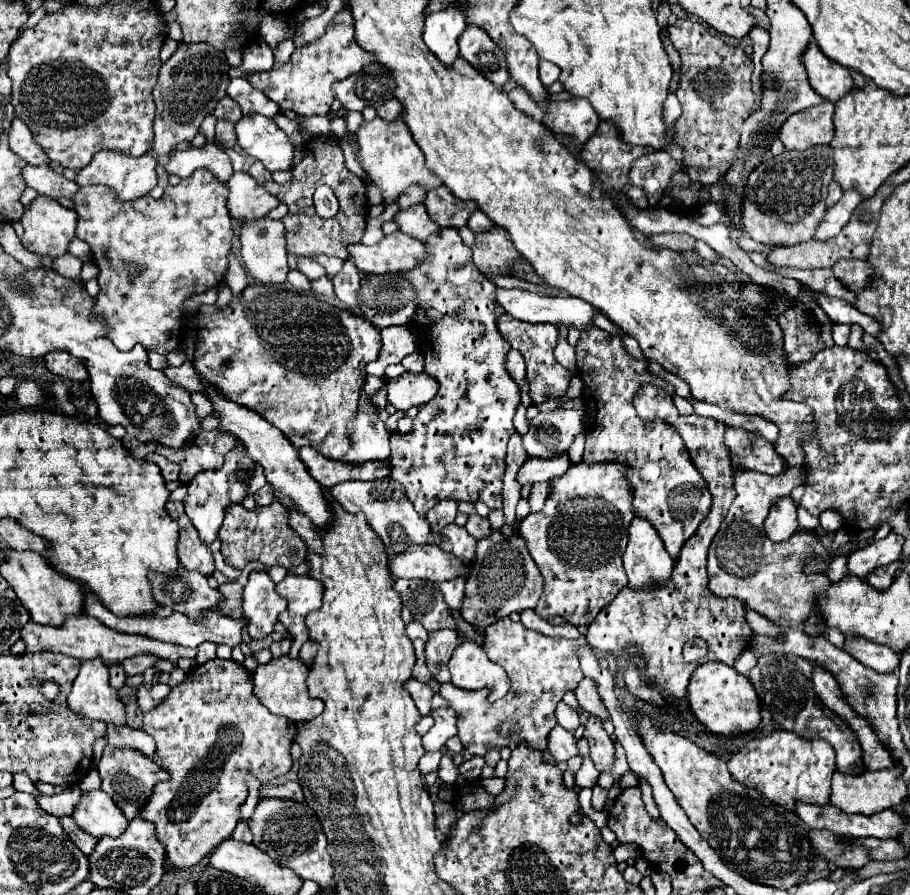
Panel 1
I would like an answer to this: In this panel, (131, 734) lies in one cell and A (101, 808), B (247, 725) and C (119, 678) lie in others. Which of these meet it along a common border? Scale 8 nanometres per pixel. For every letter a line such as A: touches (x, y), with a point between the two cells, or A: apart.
A: apart
B: touches (152, 738)
C: apart

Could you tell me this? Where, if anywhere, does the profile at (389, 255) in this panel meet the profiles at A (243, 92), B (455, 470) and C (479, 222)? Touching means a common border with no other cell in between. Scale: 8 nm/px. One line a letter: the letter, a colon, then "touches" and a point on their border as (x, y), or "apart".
A: apart
B: touches (421, 262)
C: apart

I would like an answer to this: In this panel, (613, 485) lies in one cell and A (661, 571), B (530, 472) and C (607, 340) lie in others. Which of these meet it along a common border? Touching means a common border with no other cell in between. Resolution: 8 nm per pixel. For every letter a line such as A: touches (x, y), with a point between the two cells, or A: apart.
A: touches (624, 551)
B: touches (563, 474)
C: touches (627, 476)

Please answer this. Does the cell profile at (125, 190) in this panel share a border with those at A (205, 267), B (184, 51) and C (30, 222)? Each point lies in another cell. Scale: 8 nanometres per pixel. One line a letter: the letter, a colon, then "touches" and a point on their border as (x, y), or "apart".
A: touches (115, 193)
B: touches (155, 156)
C: apart

